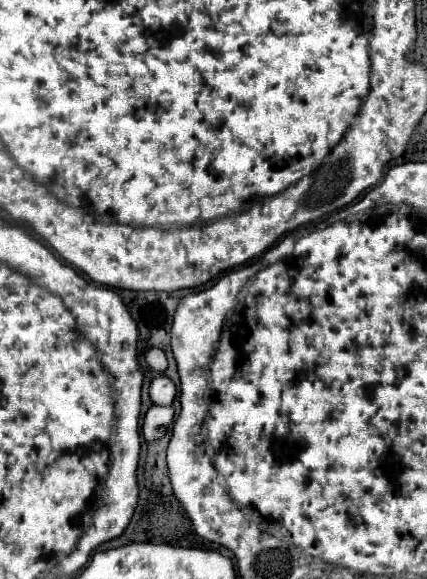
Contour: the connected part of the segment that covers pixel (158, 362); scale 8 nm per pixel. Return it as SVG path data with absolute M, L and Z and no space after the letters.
M149 348L145 352L145 362L149 364L149 368L153 368L155 372L163 372L167 368L167 358L163 354L161 348Z

